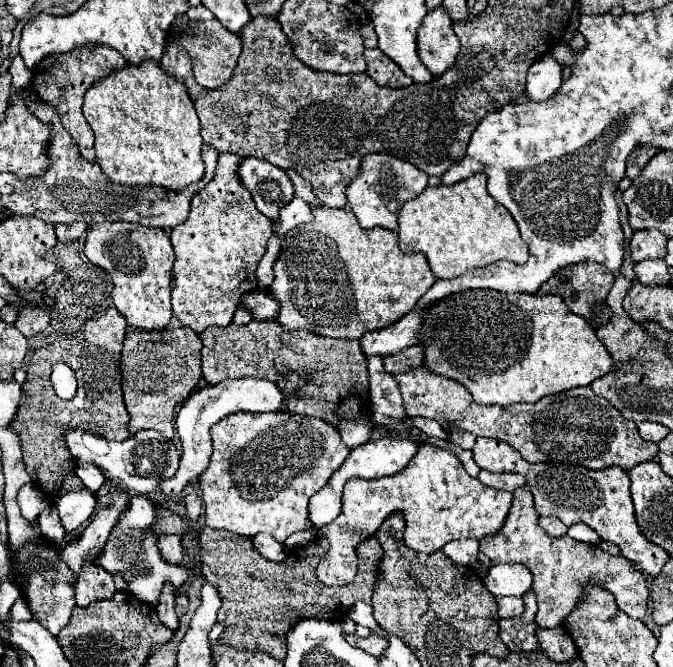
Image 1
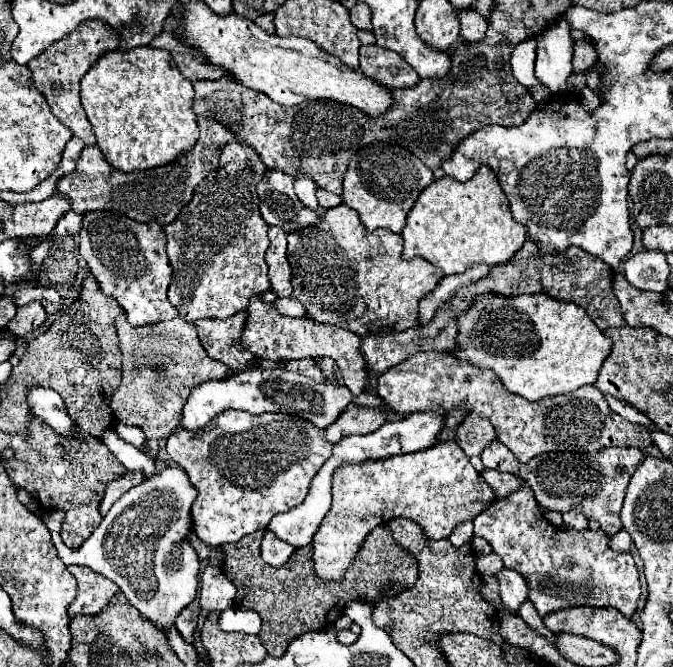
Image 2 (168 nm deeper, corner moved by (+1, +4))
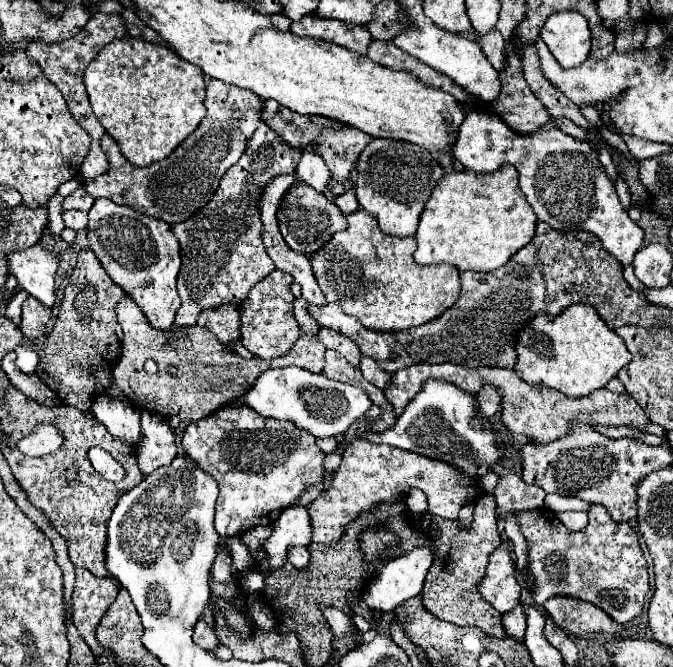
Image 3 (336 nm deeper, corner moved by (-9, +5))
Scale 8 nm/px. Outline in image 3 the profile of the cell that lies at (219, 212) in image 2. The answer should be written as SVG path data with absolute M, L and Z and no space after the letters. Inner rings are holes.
M260 125L248 141L240 161L222 177L220 189L216 189L210 203L194 213L188 221L172 225L172 231L180 241L182 255L182 267L178 275L182 307L176 313L172 331L196 325L202 309L218 307L222 303L242 303L248 297L252 285L274 271L274 263L266 255L260 239L262 223L258 199L272 177L280 173L294 173L298 159L298 149L286 145L286 141L268 125Z

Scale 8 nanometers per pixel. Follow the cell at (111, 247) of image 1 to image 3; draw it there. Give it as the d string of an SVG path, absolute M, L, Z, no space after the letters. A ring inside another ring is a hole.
M96 199L88 211L90 223L88 243L110 279L120 285L130 299L142 309L154 329L168 331L174 323L174 315L180 309L180 297L176 291L176 277L182 265L180 245L170 225L156 217L146 217L132 207L116 205L110 199Z

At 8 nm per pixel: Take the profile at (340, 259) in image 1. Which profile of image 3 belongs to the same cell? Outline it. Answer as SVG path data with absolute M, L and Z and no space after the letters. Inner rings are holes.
M364 209L346 217L348 229L340 231L332 237L328 245L324 245L318 253L312 255L310 263L320 283L320 289L326 295L326 301L342 303L344 311L354 315L364 327L374 331L402 331L408 327L424 325L436 317L440 317L454 301L460 297L460 275L452 265L428 265L422 267L414 261L414 237L392 237L380 231L378 221L368 215Z

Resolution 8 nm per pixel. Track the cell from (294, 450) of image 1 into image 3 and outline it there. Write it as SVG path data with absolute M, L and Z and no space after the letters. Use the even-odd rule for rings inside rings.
M246 405L220 407L216 413L200 421L192 421L184 429L182 447L204 471L218 481L220 493L216 501L216 531L224 537L242 535L256 525L272 525L286 507L296 503L308 485L314 485L320 481L320 477L324 477L322 461L326 455L316 447L310 433L296 429L296 425L290 421L262 417Z

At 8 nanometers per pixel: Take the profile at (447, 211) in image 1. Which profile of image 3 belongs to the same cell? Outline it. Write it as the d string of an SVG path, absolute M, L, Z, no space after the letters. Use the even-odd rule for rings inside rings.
M502 165L494 173L448 173L438 181L420 215L420 225L416 231L418 249L414 253L414 259L420 265L450 263L458 271L494 271L506 265L516 251L532 241L534 229L536 215L532 213L532 207L528 205L524 193L518 187L518 173L512 165Z

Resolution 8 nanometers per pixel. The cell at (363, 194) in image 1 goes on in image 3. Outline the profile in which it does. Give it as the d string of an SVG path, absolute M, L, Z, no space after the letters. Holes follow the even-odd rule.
M372 139L358 157L356 197L360 207L378 219L386 235L414 237L418 217L442 175L442 167L434 161L430 151L406 141Z

